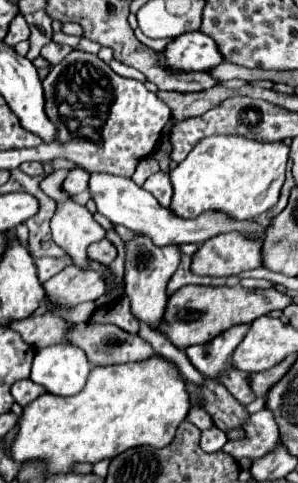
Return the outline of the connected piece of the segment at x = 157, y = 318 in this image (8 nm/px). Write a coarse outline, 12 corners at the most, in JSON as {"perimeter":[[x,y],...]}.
{"perimeter":[[125,241],[131,313],[159,327],[181,249]]}

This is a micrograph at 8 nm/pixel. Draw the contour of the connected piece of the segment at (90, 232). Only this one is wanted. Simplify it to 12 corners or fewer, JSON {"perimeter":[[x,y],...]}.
{"perimeter":[[69,169],[43,179],[57,203],[51,219],[55,243],[87,267],[87,249],[105,229],[63,189]]}

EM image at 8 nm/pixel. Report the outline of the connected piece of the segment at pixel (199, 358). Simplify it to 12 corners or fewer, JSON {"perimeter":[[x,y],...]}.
{"perimeter":[[233,325],[205,345],[189,361],[211,381],[233,369],[233,353],[249,331]]}

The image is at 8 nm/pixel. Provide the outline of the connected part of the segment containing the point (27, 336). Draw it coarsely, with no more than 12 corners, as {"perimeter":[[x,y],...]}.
{"perimeter":[[51,315],[11,321],[29,345],[65,343],[69,323]]}

